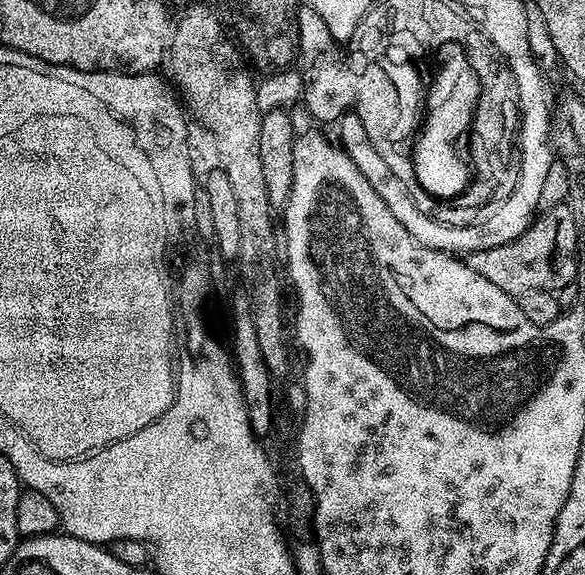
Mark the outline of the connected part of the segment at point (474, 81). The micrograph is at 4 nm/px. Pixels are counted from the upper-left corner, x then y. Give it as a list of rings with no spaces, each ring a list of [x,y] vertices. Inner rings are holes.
[[[459,40],[445,41],[438,50],[438,56],[440,67],[431,85],[429,82],[424,97],[424,125],[412,147],[411,165],[422,189],[437,200],[449,200],[462,194],[470,182],[470,167],[464,163],[457,141],[469,132],[483,92],[469,52]]]

